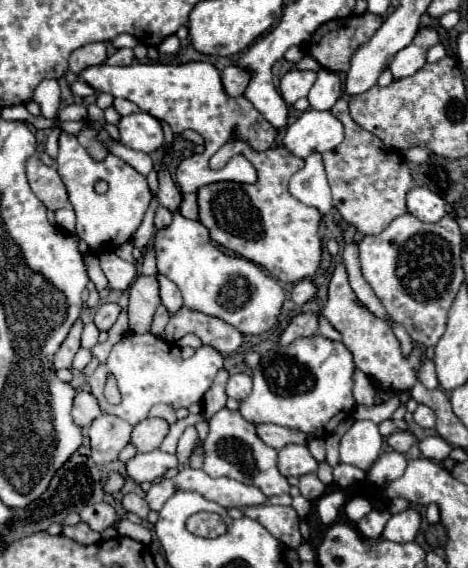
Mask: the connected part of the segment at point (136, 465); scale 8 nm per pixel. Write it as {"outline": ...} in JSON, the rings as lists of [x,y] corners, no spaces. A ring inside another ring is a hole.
{"outline":[[[161,449],[149,453],[137,453],[131,461],[127,461],[127,475],[137,483],[155,481],[163,477],[169,469],[177,467],[177,457],[171,453],[163,453]]]}

